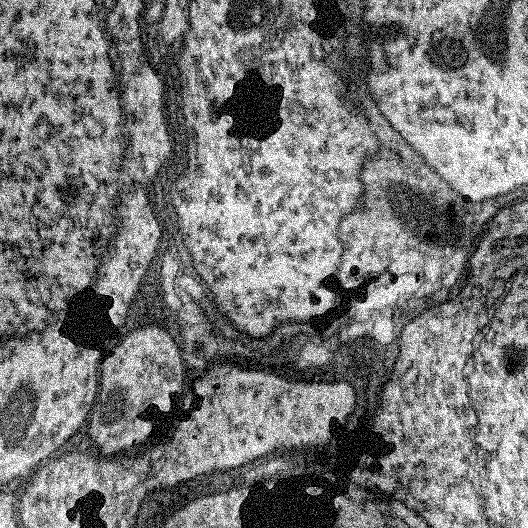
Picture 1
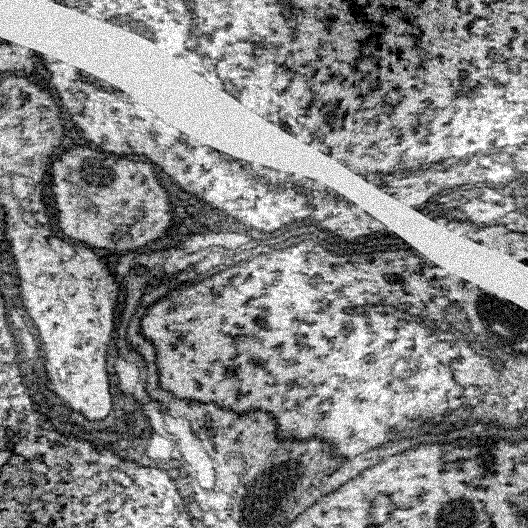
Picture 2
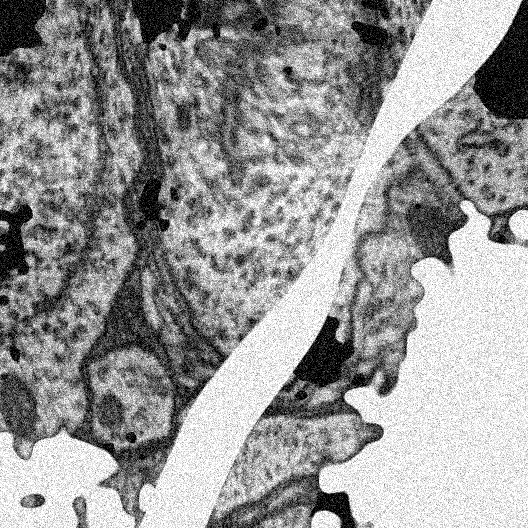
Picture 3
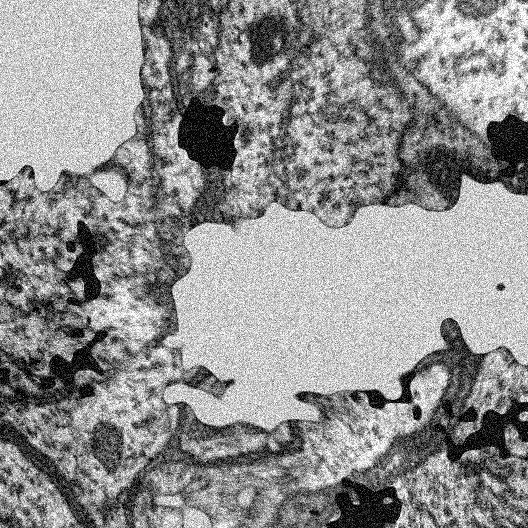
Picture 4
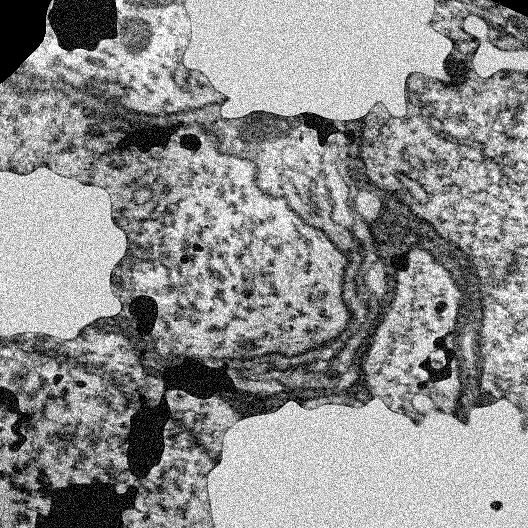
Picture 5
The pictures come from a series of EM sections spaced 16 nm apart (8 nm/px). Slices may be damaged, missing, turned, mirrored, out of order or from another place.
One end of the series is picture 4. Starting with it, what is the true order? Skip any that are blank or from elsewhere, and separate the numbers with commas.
4, 1, 2, 3, 5

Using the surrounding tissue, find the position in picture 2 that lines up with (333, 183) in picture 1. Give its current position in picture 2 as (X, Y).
(315, 408)

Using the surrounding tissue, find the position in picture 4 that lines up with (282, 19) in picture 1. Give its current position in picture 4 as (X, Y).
(305, 35)

